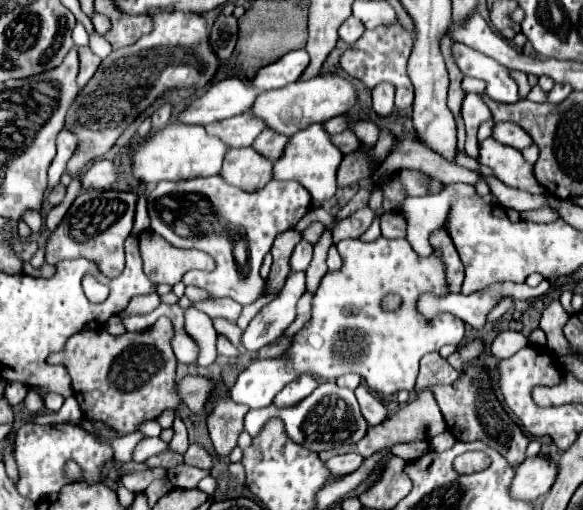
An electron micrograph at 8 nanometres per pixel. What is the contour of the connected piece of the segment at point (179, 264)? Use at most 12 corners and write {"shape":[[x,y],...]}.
{"shape":[[152,230],[138,236],[144,274],[176,284],[188,270],[212,272],[206,252],[174,248]]}

